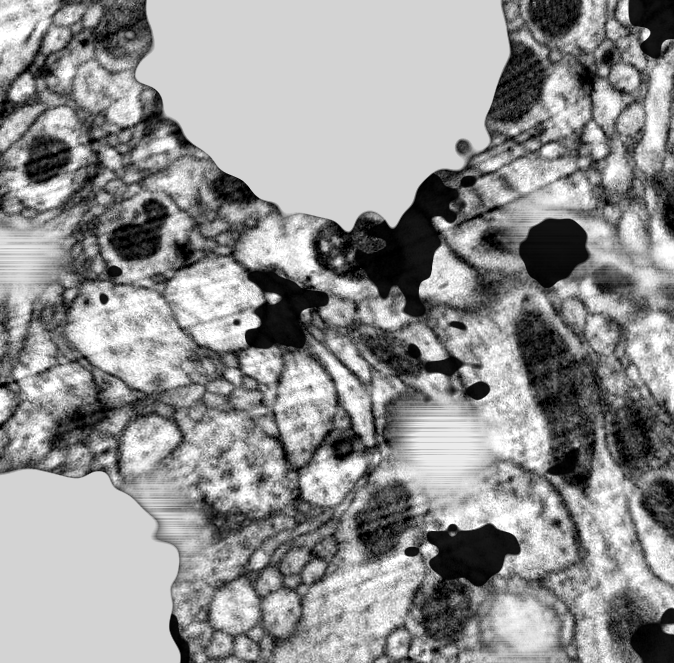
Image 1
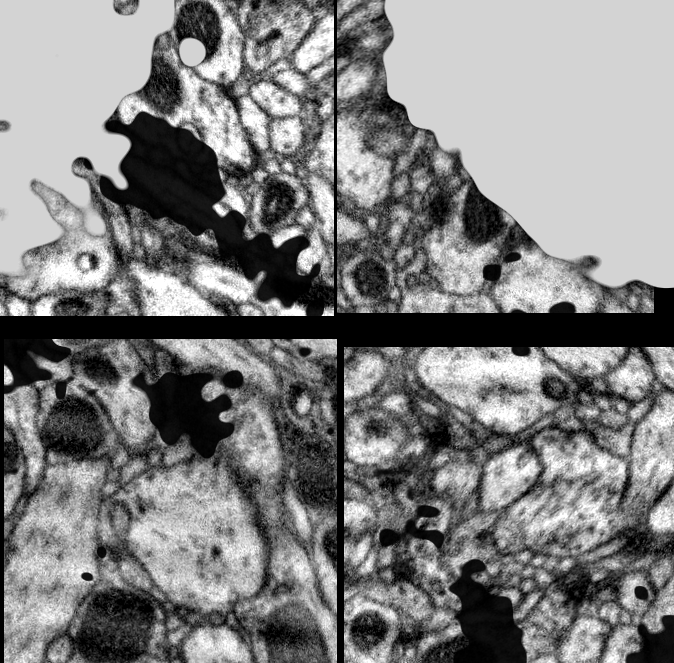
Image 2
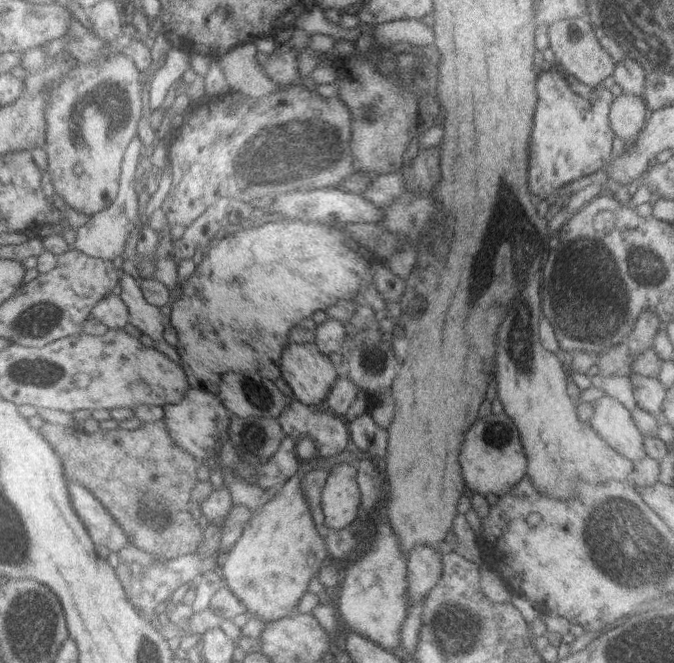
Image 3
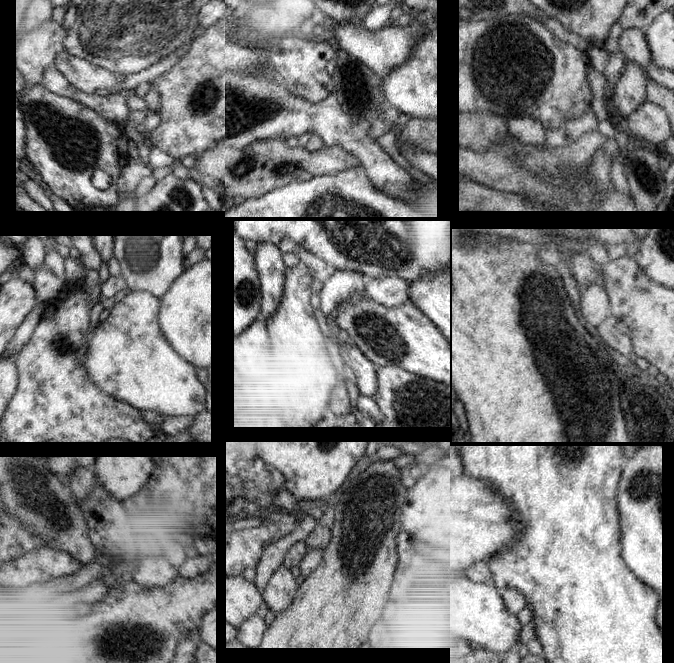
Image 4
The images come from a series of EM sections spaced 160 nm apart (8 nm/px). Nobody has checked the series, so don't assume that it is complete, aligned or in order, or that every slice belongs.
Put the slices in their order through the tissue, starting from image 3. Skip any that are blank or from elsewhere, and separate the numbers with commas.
3, 2, 1, 4

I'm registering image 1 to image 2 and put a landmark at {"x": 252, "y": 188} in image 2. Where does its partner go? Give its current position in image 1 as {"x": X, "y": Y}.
{"x": 589, "y": 174}

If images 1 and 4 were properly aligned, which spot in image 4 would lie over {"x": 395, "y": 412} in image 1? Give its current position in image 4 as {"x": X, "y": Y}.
{"x": 394, "y": 403}

